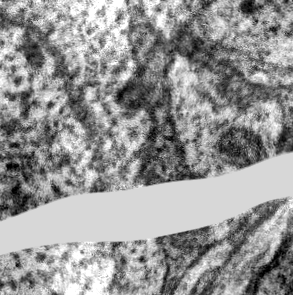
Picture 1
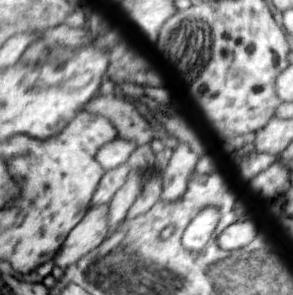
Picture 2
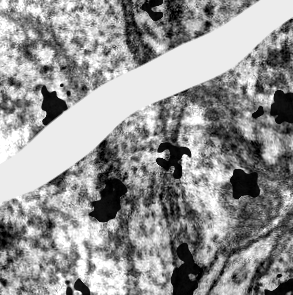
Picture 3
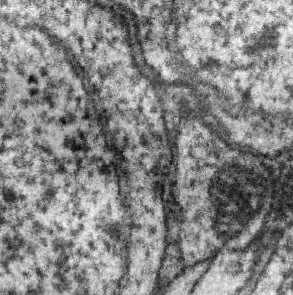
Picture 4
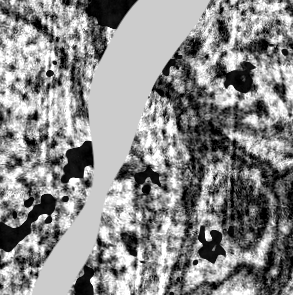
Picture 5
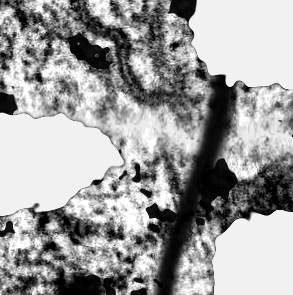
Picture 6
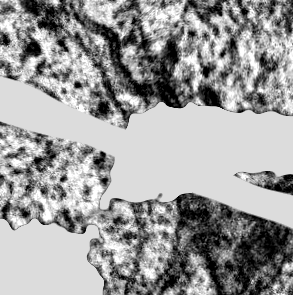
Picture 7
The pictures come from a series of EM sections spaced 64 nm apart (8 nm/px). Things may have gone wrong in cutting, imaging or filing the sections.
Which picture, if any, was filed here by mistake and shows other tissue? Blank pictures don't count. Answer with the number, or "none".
2

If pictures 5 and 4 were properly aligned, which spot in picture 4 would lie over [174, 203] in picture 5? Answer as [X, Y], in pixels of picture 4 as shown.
[155, 193]

